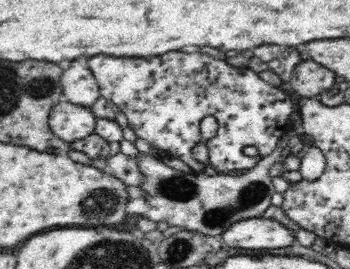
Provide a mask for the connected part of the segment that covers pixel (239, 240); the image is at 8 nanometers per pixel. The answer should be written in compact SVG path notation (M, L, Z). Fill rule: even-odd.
M252 217L232 223L227 231L221 233L224 244L241 249L281 249L297 243L293 231L273 218Z

